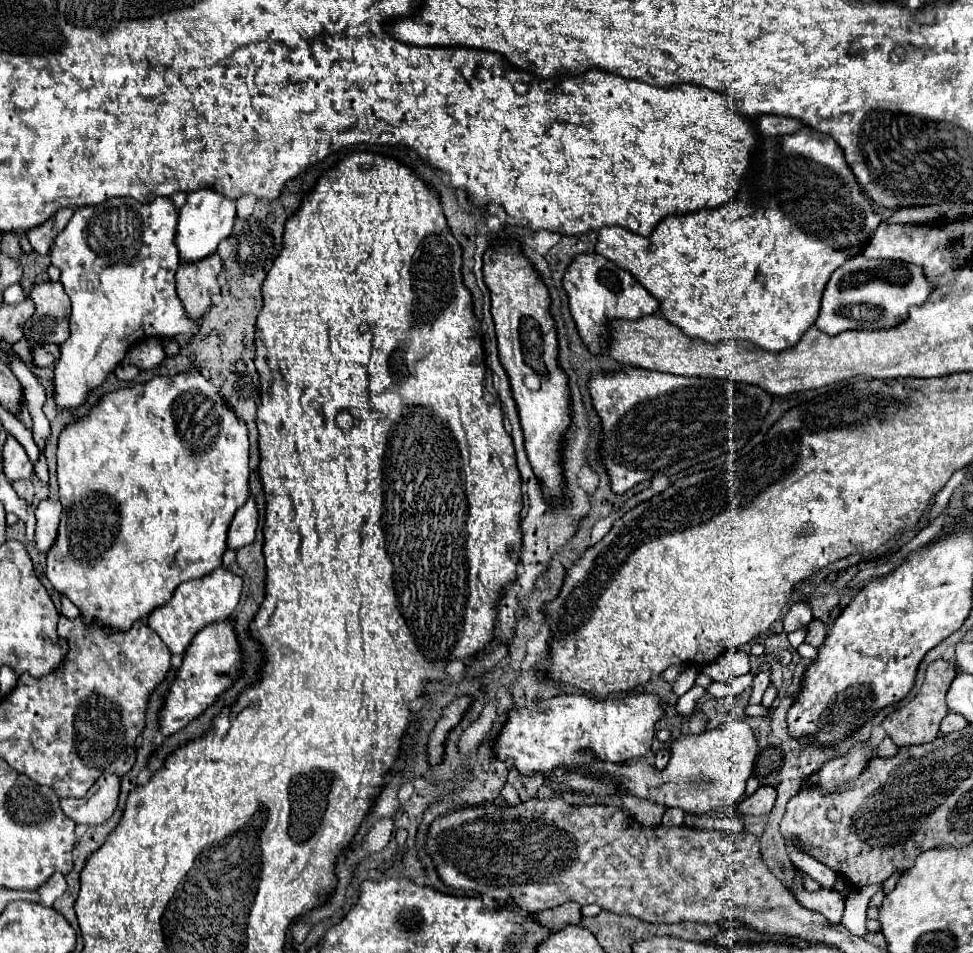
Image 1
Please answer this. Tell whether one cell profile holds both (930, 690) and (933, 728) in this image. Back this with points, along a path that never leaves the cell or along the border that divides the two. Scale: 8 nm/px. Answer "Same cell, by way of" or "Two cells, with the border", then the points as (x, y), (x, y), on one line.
Same cell, by way of (927, 729)

